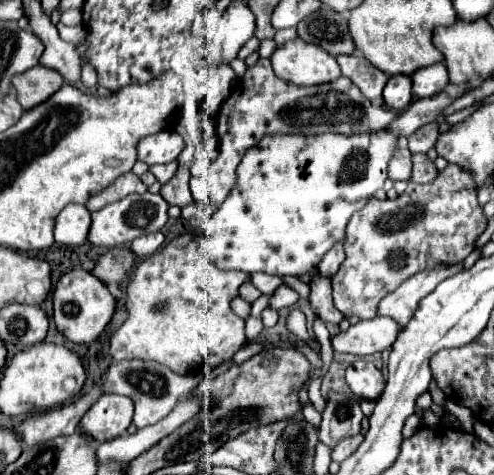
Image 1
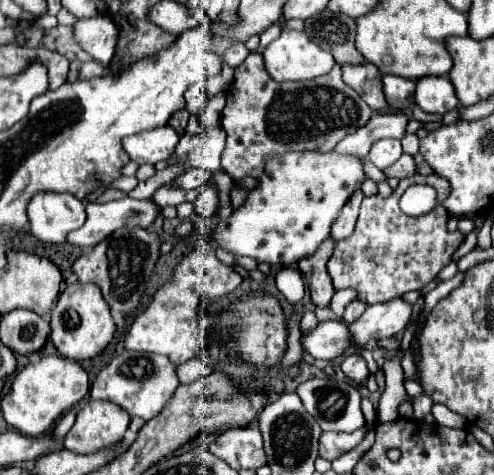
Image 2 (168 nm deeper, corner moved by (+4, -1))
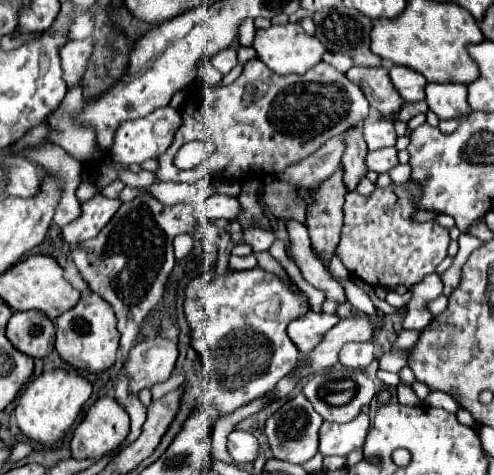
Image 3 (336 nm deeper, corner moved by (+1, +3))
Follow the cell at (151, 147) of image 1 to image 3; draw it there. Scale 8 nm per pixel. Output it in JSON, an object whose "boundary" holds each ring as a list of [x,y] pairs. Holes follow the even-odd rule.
{"boundary":[[[171,107],[155,109],[147,117],[121,123],[119,129],[117,129],[117,133],[115,133],[115,143],[111,147],[111,157],[115,161],[119,161],[119,163],[125,163],[125,165],[143,163],[147,159],[157,159],[173,143],[173,135],[177,133],[177,127],[181,127],[181,115],[179,115],[179,111],[175,111]]]}

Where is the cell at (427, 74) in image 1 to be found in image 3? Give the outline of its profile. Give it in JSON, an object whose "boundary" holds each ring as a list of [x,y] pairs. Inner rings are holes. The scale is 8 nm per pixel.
{"boundary":[[[427,83],[425,101],[439,119],[451,119],[469,113],[467,85],[461,83]]]}

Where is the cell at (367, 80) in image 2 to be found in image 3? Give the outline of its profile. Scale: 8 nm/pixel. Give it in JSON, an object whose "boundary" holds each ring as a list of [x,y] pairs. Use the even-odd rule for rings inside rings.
{"boundary":[[[385,65],[379,67],[351,67],[347,73],[349,81],[359,85],[359,89],[365,93],[369,105],[379,111],[383,117],[395,115],[401,105],[405,103],[401,95],[395,91],[391,79],[389,79],[389,69]]]}

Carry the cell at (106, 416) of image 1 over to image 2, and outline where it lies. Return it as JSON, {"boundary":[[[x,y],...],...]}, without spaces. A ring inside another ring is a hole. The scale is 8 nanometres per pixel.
{"boundary":[[[90,399],[76,413],[76,423],[68,431],[64,447],[80,455],[90,455],[100,449],[112,447],[124,437],[128,423],[128,411],[122,411],[122,407],[118,407],[116,403]]]}

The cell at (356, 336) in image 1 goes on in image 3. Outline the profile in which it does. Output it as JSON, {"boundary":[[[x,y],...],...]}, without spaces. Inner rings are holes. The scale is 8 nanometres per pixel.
{"boundary":[[[307,311],[287,327],[287,335],[301,353],[309,353],[313,351],[313,347],[317,347],[317,343],[321,343],[325,331],[335,327],[337,321],[339,321],[337,315]]]}

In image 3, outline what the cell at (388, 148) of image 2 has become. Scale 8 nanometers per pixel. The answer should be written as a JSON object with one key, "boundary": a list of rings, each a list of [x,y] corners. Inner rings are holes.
{"boundary":[[[367,117],[363,123],[363,135],[369,145],[369,151],[377,151],[381,147],[393,147],[397,143],[397,133],[393,129],[393,121],[385,117]]]}

